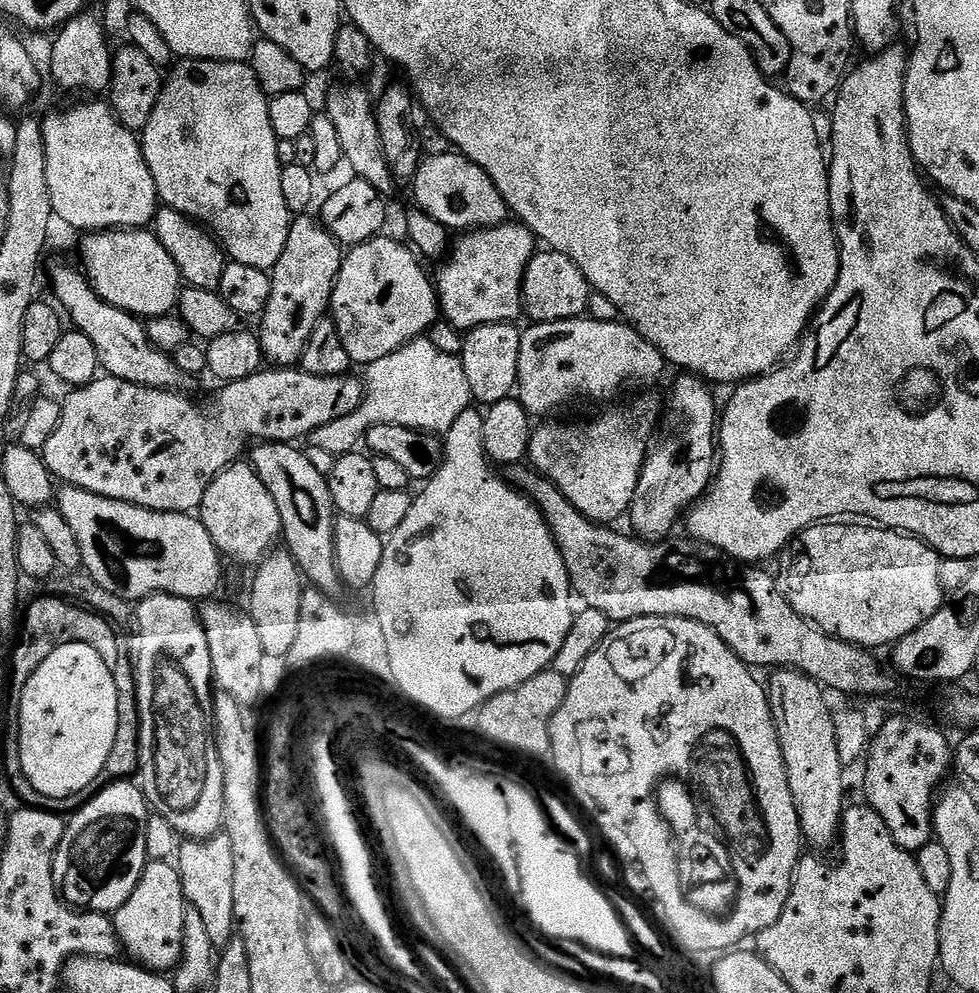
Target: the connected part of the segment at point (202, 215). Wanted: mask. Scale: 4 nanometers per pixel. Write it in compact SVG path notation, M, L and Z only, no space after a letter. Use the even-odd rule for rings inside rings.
M180 60L171 69L172 77L163 81L160 97L154 106L154 114L150 114L150 122L142 130L142 147L146 166L154 178L154 186L159 203L165 208L173 208L183 216L199 222L205 229L211 231L217 241L222 245L225 253L235 263L242 266L254 266L271 270L282 258L282 250L286 250L286 238L290 234L290 226L294 213L286 206L286 198L282 194L282 165L278 162L278 146L274 126L270 126L269 97L260 89L258 78L254 74L251 63L248 62L222 62L221 60Z

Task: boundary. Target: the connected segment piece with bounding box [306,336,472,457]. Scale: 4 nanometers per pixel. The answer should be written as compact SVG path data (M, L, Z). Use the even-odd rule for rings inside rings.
M426 336L376 359L367 365L365 372L364 396L359 409L312 431L306 438L309 447L324 450L331 456L344 456L355 451L368 431L378 425L402 426L440 436L446 434L458 415L472 404L465 368L459 357L442 353Z

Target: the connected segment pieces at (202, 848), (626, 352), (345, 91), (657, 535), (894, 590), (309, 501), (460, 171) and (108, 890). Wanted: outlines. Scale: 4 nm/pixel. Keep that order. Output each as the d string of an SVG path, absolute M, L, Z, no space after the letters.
M217 834L210 840L185 839L178 853L178 871L188 908L198 910L206 925L207 935L216 950L223 950L237 935L234 914L234 850L226 834Z
M591 318L563 320L553 324L532 324L520 334L518 350L518 378L515 391L520 405L533 418L548 418L551 412L564 408L568 400L581 396L584 400L616 400L623 392L632 392L635 388L648 388L666 369L666 361L654 345L646 342L629 324L620 320L598 322Z
M364 86L348 87L352 88L334 89L328 96L328 108L326 108L326 115L330 118L330 122L334 122L334 130L338 130L338 139L342 141L343 163L352 167L351 175L355 179L370 182L370 186L374 186L374 190L378 190L381 196L391 198L396 192L398 181L393 176L383 153L373 101L367 96Z
M698 376L677 377L668 400L668 428L672 433L649 451L632 507L626 513L627 519L632 519L631 531L645 542L664 542L673 535L672 527L679 520L681 523L685 513L707 493L718 467L718 404L716 408L713 389Z
M825 522L823 524L816 524L814 527L800 533L784 549L780 562L778 583L785 598L790 602L790 606L794 606L797 614L802 619L809 620L811 624L815 624L827 636L837 636L838 639L844 640L848 644L857 644L858 647L865 650L877 650L876 648L884 647L887 649L889 646L899 644L901 638L910 635L914 630L918 630L939 608L943 608L946 603L946 596L944 597L944 576L940 573L942 557L939 552L936 552L929 544L924 543L923 540L917 540L915 536L893 532L879 526L869 526L864 522Z
M260 442L251 449L250 463L266 490L270 490L270 498L274 498L278 506L283 543L288 543L285 544L287 551L292 553L303 579L315 591L336 598L342 592L342 581L336 569L334 554L334 526L338 513L332 507L325 473L319 472L310 463L307 451L299 452L296 448L299 447L295 443Z
M455 150L441 157L421 159L410 187L416 195L415 207L449 230L496 228L510 216L506 202L498 194L494 182L490 182L490 174L486 174L482 166L470 162L470 158L461 156Z
M117 782L99 789L101 792L89 804L85 803L80 811L67 821L64 837L56 851L54 878L57 889L69 908L82 912L103 912L115 914L134 894L144 869L148 867L146 850L146 826L150 815L150 805L144 799L143 791L132 782Z

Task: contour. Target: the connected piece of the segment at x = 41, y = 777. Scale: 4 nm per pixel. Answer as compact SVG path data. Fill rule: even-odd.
M85 644L58 646L58 650L54 650L54 654L50 654L50 658L46 658L46 662L42 662L42 666L38 666L38 670L34 670L30 682L22 686L21 692L24 693L20 696L20 729L18 729L18 735L25 778L30 782L30 786L34 786L34 790L38 790L38 794L49 796L51 800L67 800L79 797L81 795L79 792L86 791L92 783L95 785L99 781L102 770L110 758L110 750L114 750L114 738L118 738L118 686L115 682L113 668L106 666L106 662L102 662L98 650L93 650L90 646Z

